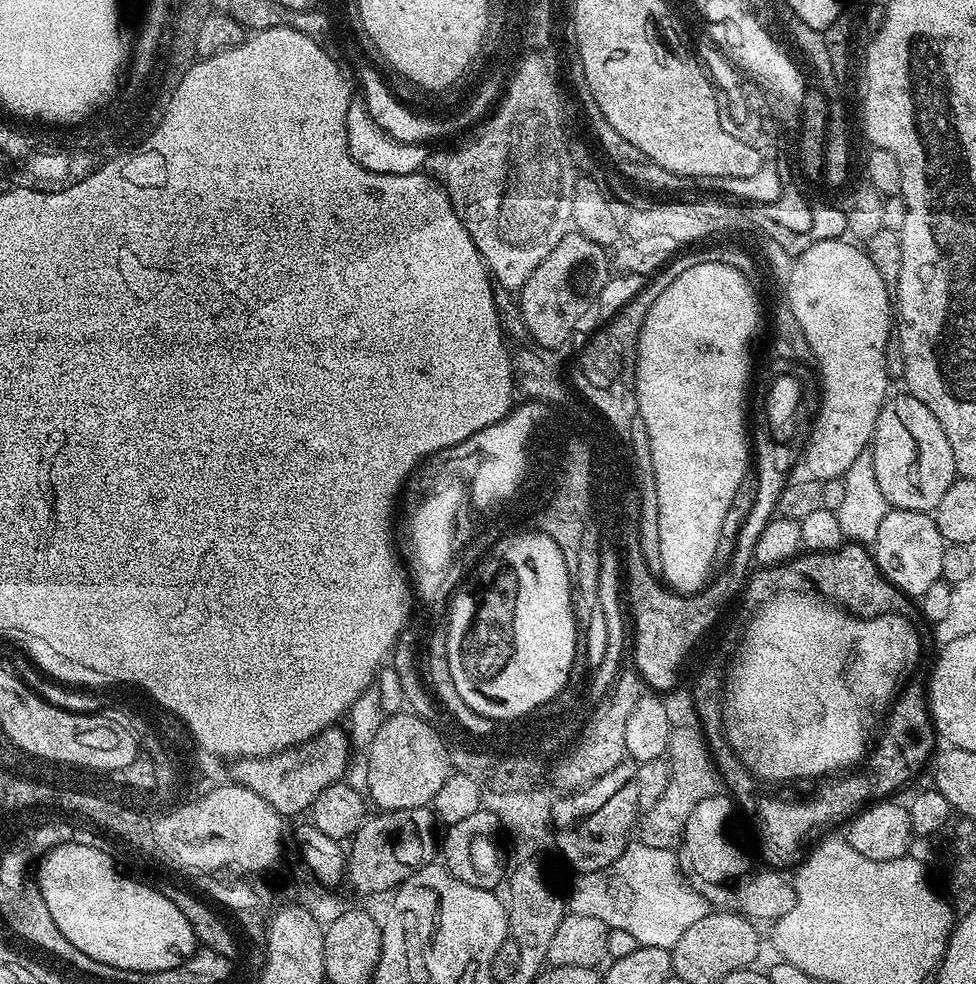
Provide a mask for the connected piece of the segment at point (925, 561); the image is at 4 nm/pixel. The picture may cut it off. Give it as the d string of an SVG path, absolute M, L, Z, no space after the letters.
M892 508L882 518L874 543L874 555L876 565L895 588L901 588L909 598L918 598L926 594L933 582L941 580L945 547L946 541L929 513Z

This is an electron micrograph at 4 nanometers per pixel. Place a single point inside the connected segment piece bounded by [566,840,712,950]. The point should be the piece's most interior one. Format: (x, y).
(643, 893)

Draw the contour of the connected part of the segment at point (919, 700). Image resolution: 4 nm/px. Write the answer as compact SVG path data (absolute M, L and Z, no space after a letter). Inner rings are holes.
M911 684L892 701L892 707L888 709L883 721L882 731L866 760L869 790L876 798L888 798L896 794L892 792L898 791L903 784L910 783L923 770L924 763L928 759L929 763L937 751L938 733L932 722L932 710L928 707L925 685Z

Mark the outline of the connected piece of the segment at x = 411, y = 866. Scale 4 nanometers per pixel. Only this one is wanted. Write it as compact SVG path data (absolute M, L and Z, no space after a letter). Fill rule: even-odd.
M431 807L393 812L380 810L375 814L369 815L355 836L351 837L352 849L349 847L346 852L346 881L348 880L349 886L360 896L376 896L379 892L388 891L391 893L399 888L402 882L406 882L406 878L413 876L419 868L433 863L438 856L438 820Z

